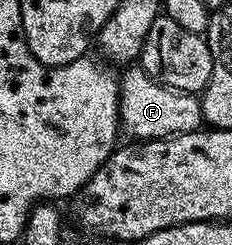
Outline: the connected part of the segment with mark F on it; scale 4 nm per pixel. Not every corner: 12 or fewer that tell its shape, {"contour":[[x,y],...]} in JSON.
{"contour":[[145,70],[120,78],[118,117],[134,140],[203,125],[198,94],[169,90]]}

